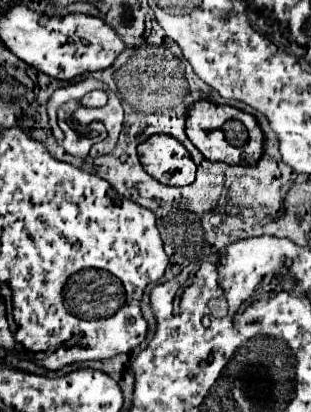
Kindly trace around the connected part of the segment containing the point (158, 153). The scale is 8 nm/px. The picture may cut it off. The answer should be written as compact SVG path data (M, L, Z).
M154 134L138 146L144 170L166 186L188 186L196 178L196 164L188 150L168 134Z

